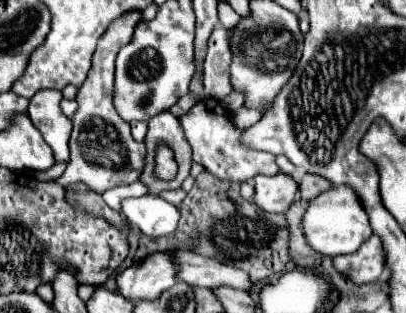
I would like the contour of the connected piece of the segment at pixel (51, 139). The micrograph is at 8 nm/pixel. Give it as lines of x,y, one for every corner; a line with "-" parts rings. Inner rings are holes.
37,91
31,97
27,115
33,121
33,125
43,135
45,143
53,149
55,163
67,163
69,161
69,135
71,135
71,119
59,111
59,101
63,99
61,91

